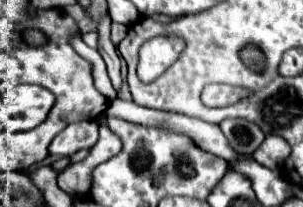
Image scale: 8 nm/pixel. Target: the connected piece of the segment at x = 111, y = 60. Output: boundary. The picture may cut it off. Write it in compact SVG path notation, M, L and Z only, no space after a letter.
M102 19L98 26L99 35L99 48L98 51L102 55L108 75L111 76L111 82L116 90L122 85L120 69L121 58L118 54L117 47L111 42L110 39L110 19Z

